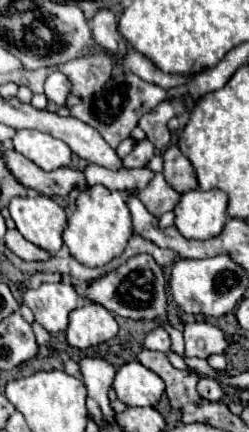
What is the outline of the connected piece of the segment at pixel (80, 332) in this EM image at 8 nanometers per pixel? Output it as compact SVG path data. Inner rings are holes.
M88 302L70 314L70 324L66 328L66 340L74 348L90 348L108 342L118 334L118 324L114 316L100 304Z

